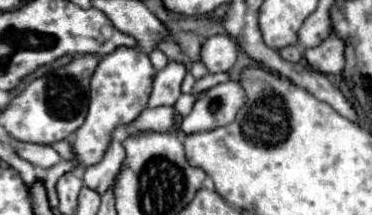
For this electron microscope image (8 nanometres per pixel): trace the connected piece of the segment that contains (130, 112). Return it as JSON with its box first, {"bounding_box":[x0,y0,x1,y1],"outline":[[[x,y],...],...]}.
{"bounding_box":[72,48,156,166],"outline":[[[116,48],[112,54],[100,60],[90,82],[90,108],[86,122],[78,128],[72,140],[72,150],[82,166],[90,166],[102,160],[114,128],[120,124],[130,124],[146,108],[154,72],[156,70],[150,64],[148,54],[138,48]]]}

